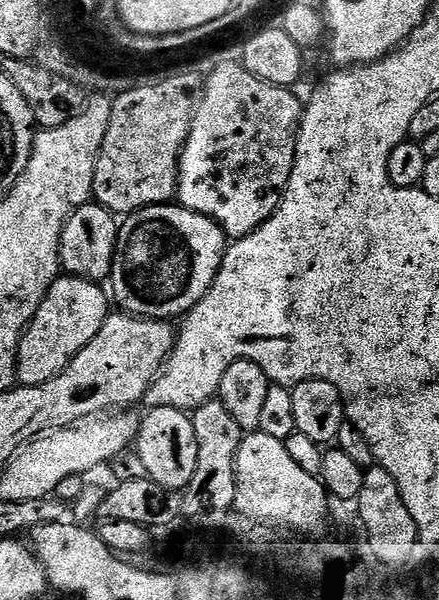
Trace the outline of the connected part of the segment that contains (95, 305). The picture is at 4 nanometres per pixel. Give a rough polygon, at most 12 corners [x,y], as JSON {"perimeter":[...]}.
{"perimeter":[[58,276],[17,348],[21,385],[55,379],[111,312],[98,282]]}

